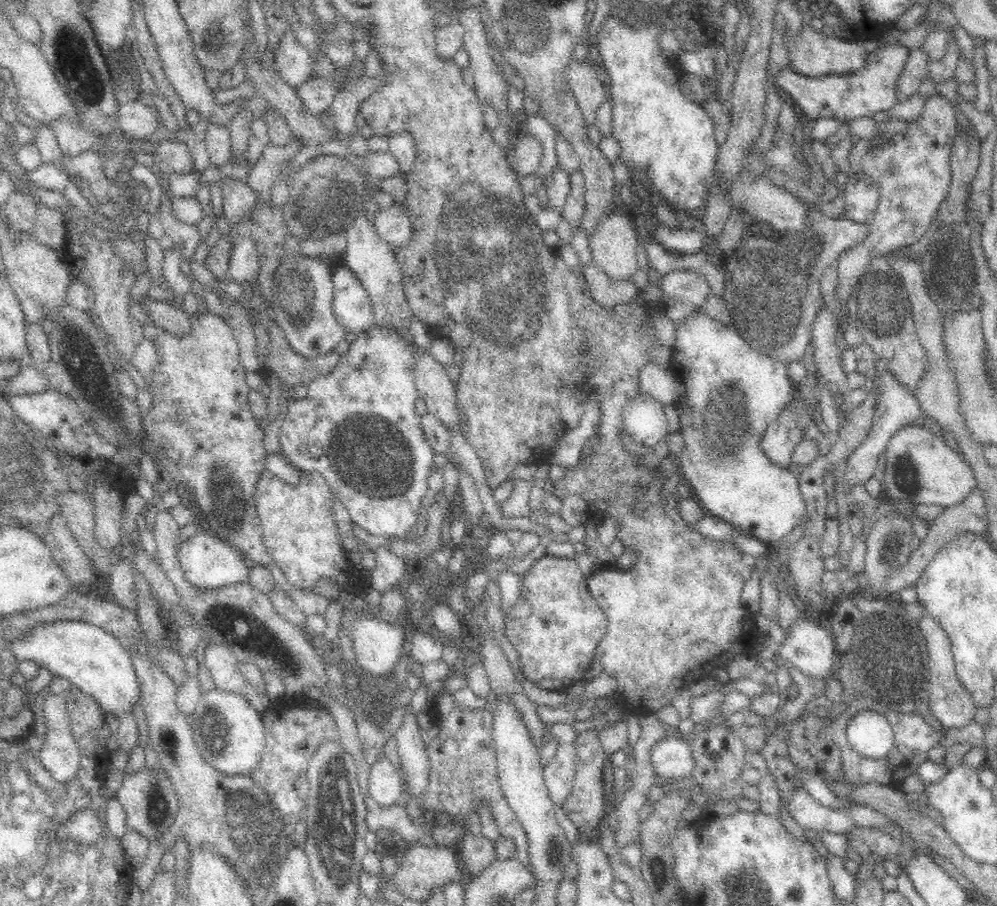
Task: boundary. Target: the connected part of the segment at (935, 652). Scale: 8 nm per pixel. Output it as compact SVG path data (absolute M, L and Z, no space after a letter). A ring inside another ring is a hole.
M929 614L919 620L919 629L925 636L927 646L927 658L930 672L927 678L929 696L928 709L930 714L938 719L938 722L946 729L962 728L974 721L975 704L971 694L968 692L955 671L951 642L946 631Z

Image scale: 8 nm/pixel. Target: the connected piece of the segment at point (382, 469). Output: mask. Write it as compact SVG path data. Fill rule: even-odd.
M377 325L361 333L360 336L352 342L348 352L340 357L336 368L325 377L316 377L308 388L308 396L304 400L292 400L288 406L288 416L280 429L280 454L286 456L290 465L294 469L298 469L303 475L308 475L313 471L318 472L324 477L330 485L330 490L349 512L350 518L360 528L373 535L382 535L386 538L405 538L406 534L416 529L416 520L418 520L418 508L420 502L428 490L427 479L430 475L431 466L434 465L433 451L430 444L425 438L423 427L421 426L421 417L415 410L415 402L419 397L414 383L414 375L412 375L412 366L414 366L414 353L412 349L402 343L402 339L398 339L394 333L390 333L388 329L380 329Z

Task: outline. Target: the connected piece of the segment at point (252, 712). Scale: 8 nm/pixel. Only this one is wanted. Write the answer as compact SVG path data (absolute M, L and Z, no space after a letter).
M218 688L205 693L189 719L198 752L216 770L244 775L260 760L265 747L263 719L243 694Z

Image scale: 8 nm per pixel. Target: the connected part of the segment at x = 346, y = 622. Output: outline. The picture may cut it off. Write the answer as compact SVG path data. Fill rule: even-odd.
M344 608L340 628L342 635L351 634L357 663L365 671L365 674L372 676L374 680L379 677L391 678L400 659L408 657L407 633L398 624L387 625L376 619L354 619L352 613Z

